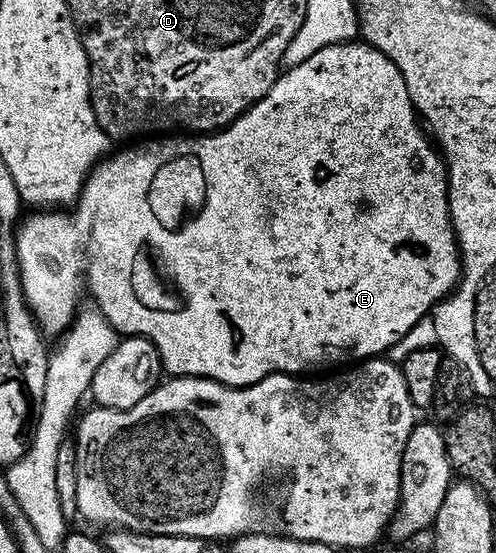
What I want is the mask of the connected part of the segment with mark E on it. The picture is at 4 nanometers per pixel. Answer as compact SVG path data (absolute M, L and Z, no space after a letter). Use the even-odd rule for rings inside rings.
M364 40L340 41L325 46L298 65L288 66L263 99L220 131L208 135L165 135L118 149L121 149L118 153L110 152L93 166L81 194L68 212L33 211L17 226L21 290L42 334L61 335L73 324L86 285L90 295L97 300L97 312L105 316L118 334L146 337L154 345L166 374L206 377L240 387L259 383L259 379L272 373L309 375L312 369L321 369L348 353L357 357L353 359L372 359L388 354L389 348L399 343L437 302L448 297L461 279L461 250L457 247L457 237L449 218L449 186L444 160L415 116L411 95L407 95L407 83L403 83L399 67L395 67L383 51Z

